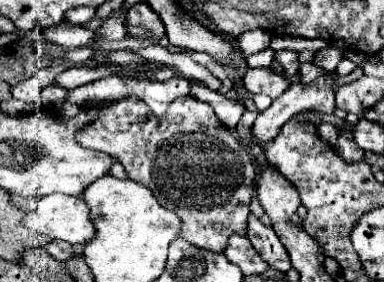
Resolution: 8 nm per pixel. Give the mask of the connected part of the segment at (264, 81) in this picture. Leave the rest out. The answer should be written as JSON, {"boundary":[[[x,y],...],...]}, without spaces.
{"boundary":[[[249,68],[243,80],[243,88],[249,94],[267,94],[269,98],[279,98],[287,90],[287,80],[275,74],[271,68]]]}

